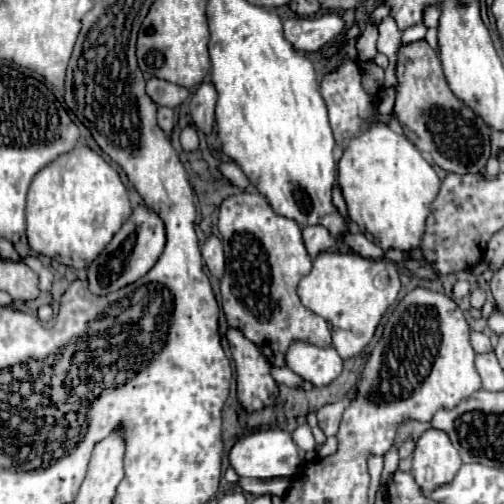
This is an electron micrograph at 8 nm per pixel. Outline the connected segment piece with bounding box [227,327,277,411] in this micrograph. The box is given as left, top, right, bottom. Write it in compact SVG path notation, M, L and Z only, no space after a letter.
M229 327L227 341L237 365L237 397L247 411L257 411L275 403L277 385L269 375L271 363L237 327Z

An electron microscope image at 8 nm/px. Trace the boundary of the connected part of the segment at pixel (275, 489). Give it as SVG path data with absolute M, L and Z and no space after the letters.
M239 479L237 487L253 495L279 495L283 497L289 489L289 479Z

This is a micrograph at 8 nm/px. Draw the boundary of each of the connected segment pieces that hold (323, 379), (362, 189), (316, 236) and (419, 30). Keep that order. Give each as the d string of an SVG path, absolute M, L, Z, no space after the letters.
M305 341L291 343L285 355L285 365L315 387L329 385L343 369L343 361L333 347L319 347Z
M377 123L349 141L339 159L339 185L347 201L349 219L367 239L383 251L413 251L423 241L425 221L431 215L431 203L439 193L441 179L407 137Z
M315 225L315 227L303 229L303 243L305 243L305 249L311 255L311 259L315 259L319 253L329 251L335 245L335 239L329 235L329 231L325 227Z
M417 23L417 25L413 25L413 27L409 27L409 29L403 31L403 43L405 45L417 43L417 41L425 39L425 33L427 33L427 27L423 23Z

